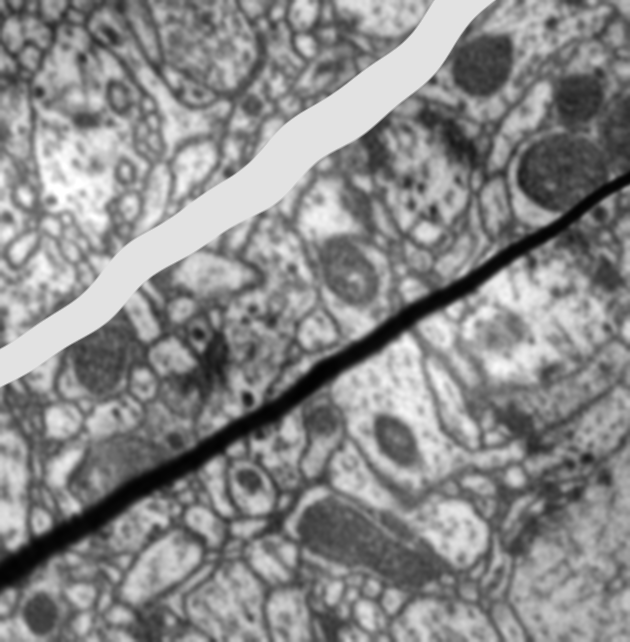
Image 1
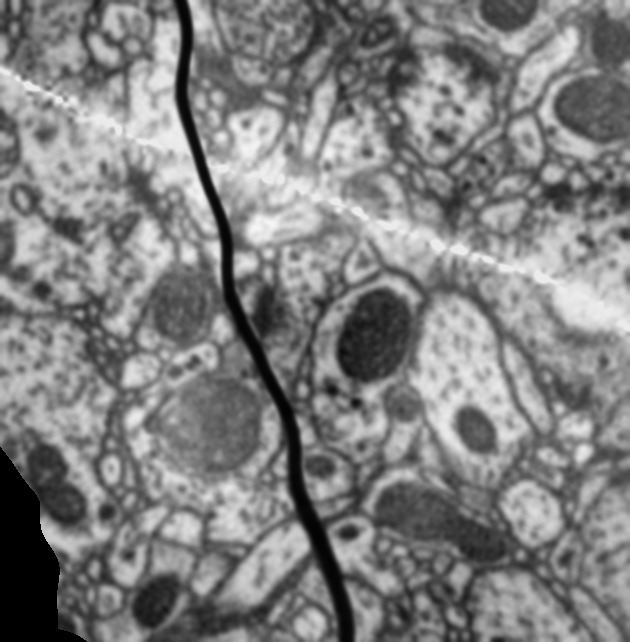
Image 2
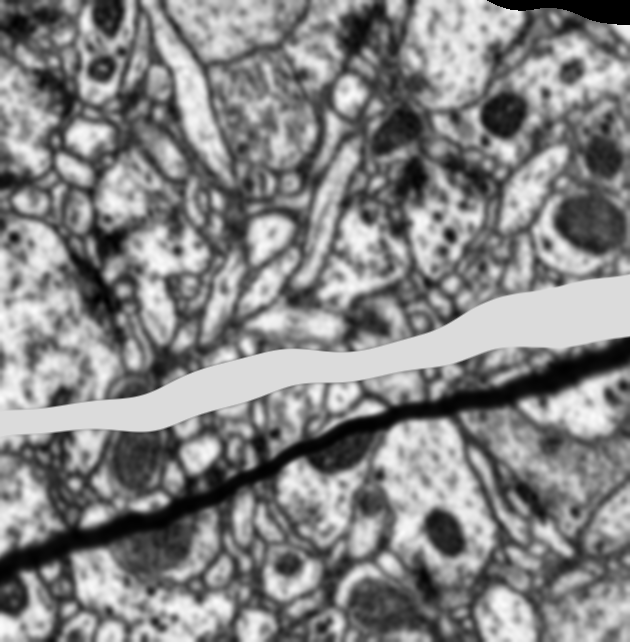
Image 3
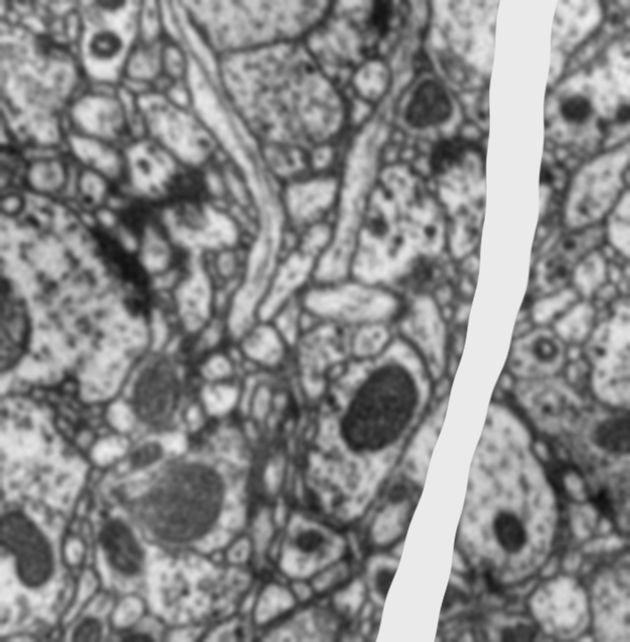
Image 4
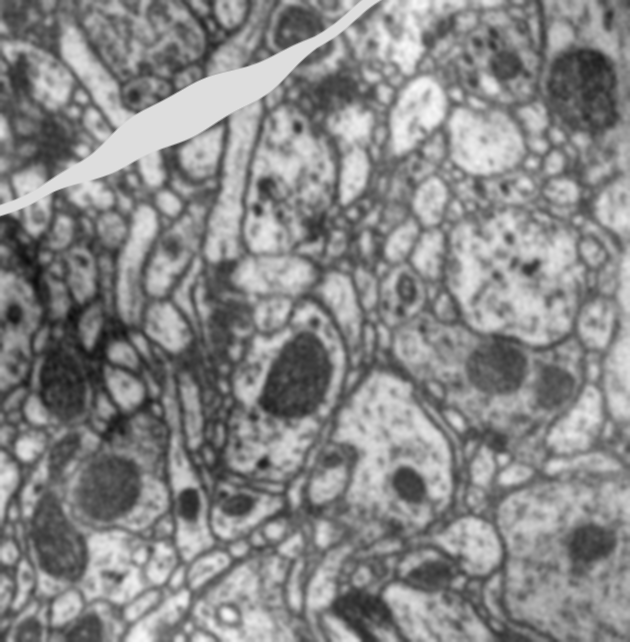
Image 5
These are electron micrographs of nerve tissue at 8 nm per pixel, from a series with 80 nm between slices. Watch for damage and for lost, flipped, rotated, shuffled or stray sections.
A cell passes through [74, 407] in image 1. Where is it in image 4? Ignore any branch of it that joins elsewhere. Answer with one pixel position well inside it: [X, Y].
[109, 449]

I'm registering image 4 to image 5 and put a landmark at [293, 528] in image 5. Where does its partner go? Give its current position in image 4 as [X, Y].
[356, 574]

